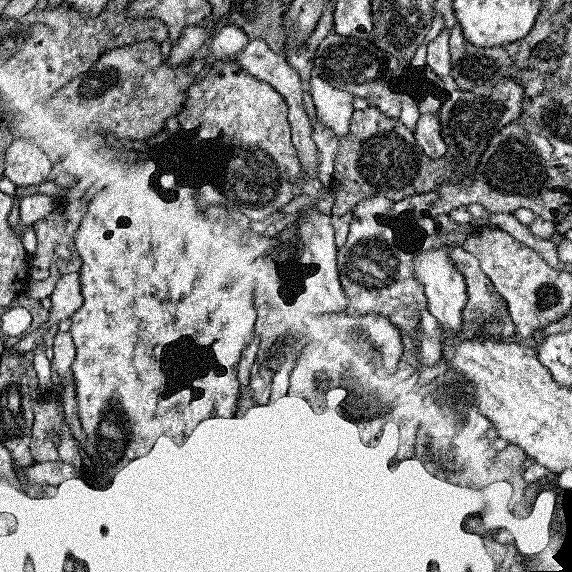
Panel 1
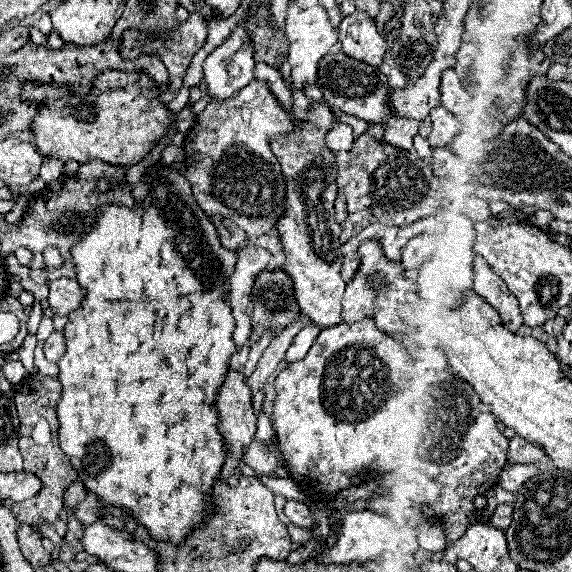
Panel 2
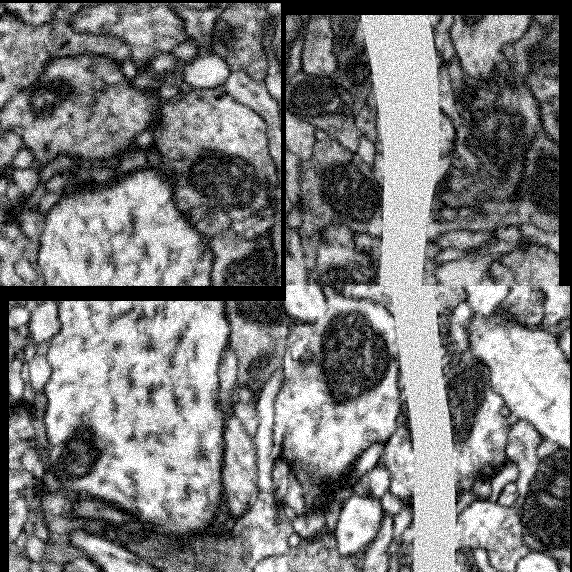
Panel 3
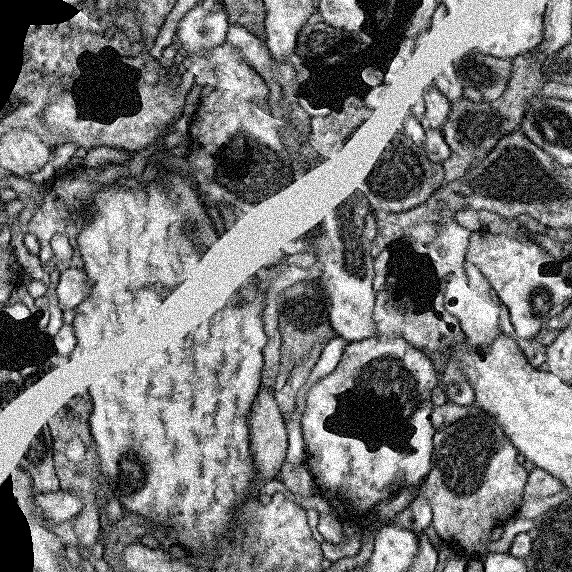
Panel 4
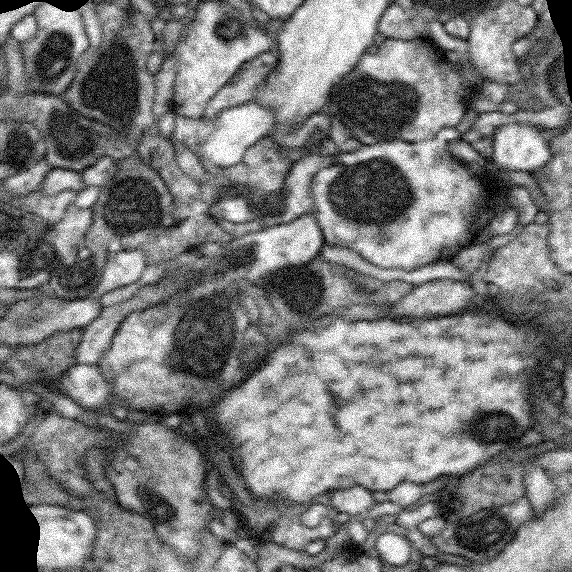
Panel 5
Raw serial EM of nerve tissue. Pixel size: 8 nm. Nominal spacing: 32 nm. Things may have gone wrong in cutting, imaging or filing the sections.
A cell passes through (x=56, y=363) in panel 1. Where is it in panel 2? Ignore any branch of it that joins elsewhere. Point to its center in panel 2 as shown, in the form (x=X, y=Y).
(x=55, y=348)

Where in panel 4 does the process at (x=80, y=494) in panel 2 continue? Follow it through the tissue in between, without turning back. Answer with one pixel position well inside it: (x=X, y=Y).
(x=115, y=510)

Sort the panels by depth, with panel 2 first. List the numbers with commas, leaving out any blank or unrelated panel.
2, 4, 5, 3, 1

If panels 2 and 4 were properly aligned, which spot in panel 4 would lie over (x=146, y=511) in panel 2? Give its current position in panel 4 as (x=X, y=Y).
(x=180, y=529)

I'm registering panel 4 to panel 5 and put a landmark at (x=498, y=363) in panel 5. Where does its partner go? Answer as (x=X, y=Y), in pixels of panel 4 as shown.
(x=193, y=488)

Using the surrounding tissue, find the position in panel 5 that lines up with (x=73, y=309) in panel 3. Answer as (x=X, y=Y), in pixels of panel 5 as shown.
(x=336, y=476)

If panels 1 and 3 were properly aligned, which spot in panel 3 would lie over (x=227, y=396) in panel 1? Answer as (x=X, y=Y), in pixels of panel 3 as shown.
(x=213, y=429)

